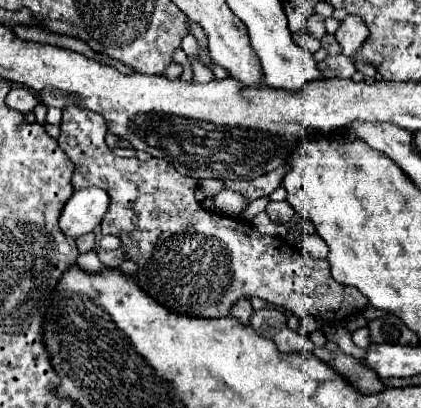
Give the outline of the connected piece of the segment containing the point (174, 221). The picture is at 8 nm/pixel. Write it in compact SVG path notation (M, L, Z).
M79 107L63 109L61 135L57 141L59 147L75 163L75 173L71 181L73 187L83 189L95 185L109 193L111 203L101 221L101 231L103 235L117 235L121 239L125 259L137 263L137 285L159 305L181 315L201 319L227 317L231 307L241 297L259 297L267 303L293 311L296 317L311 315L319 319L331 319L339 317L341 311L347 317L365 309L367 297L355 287L333 281L333 277L329 275L327 259L315 259L303 247L289 245L281 237L261 235L247 221L235 221L233 217L203 209L193 195L197 181L193 177L177 173L175 167L163 159L139 161L137 157L117 157L105 145L105 119L101 117L101 113Z

